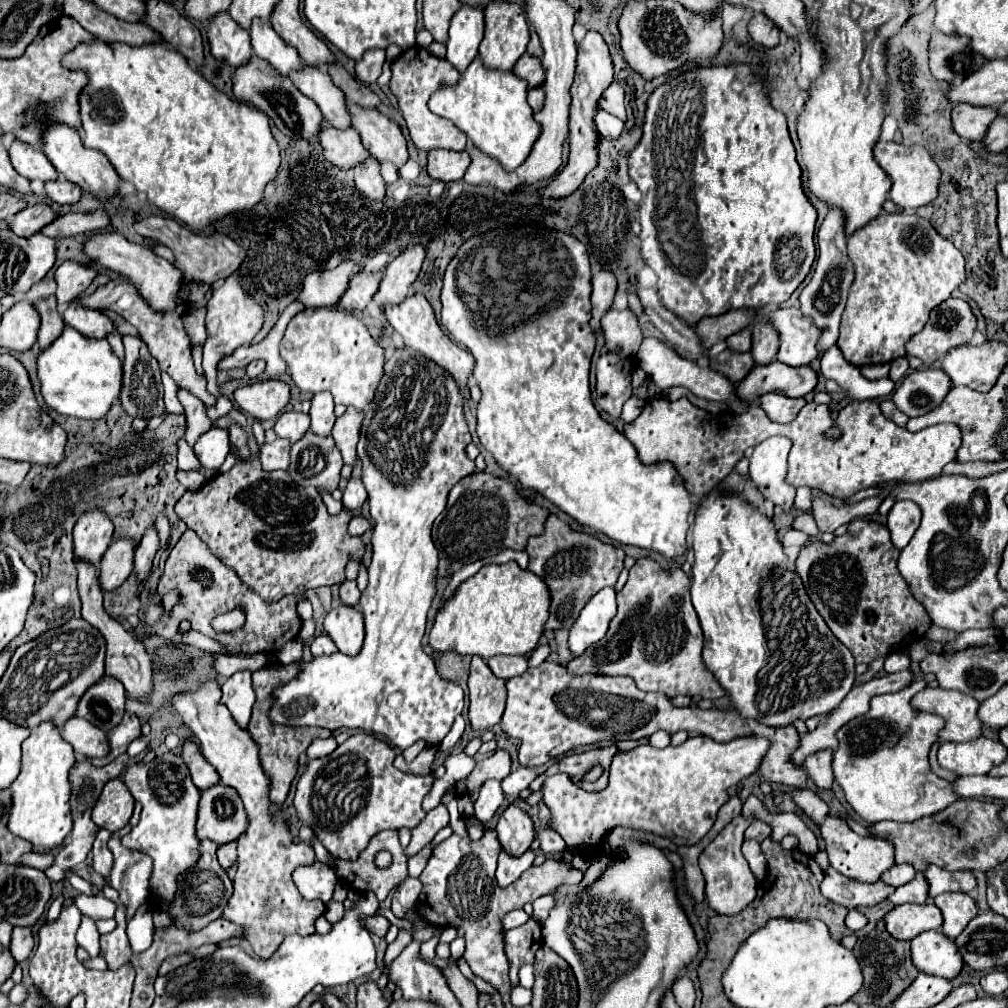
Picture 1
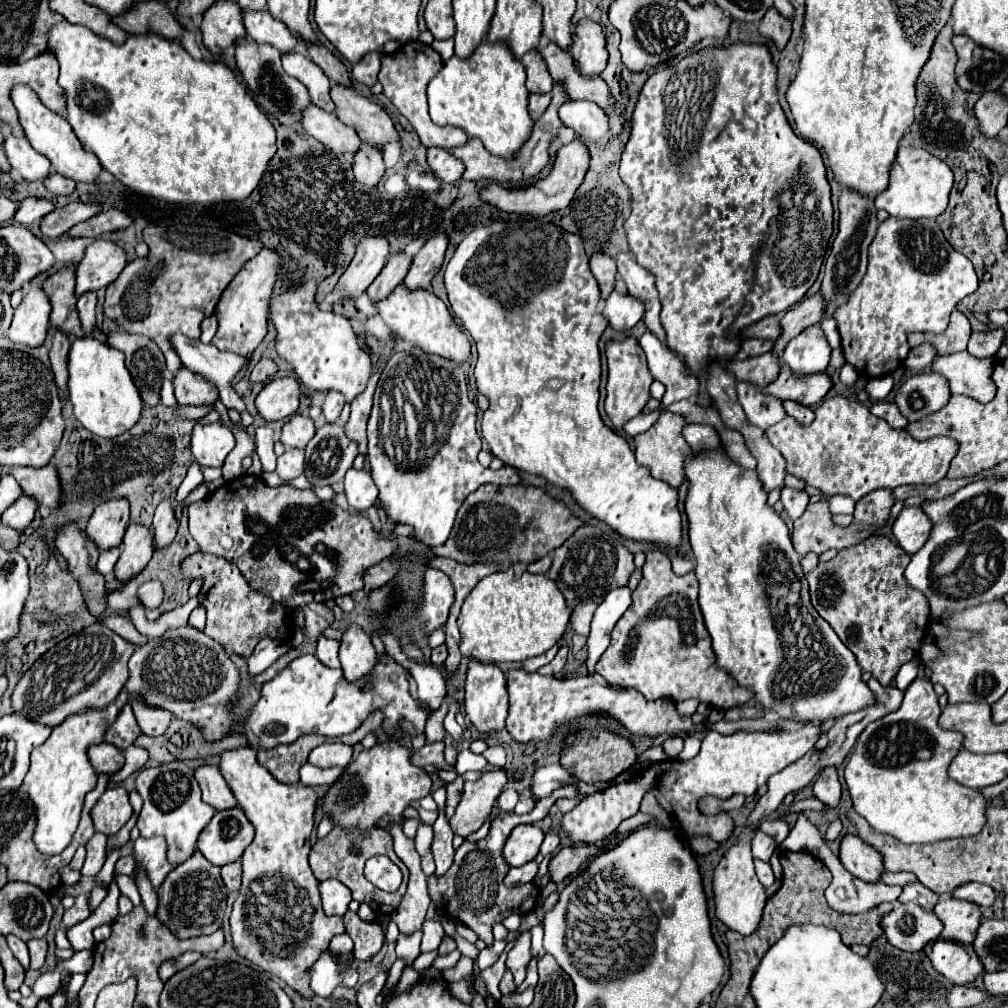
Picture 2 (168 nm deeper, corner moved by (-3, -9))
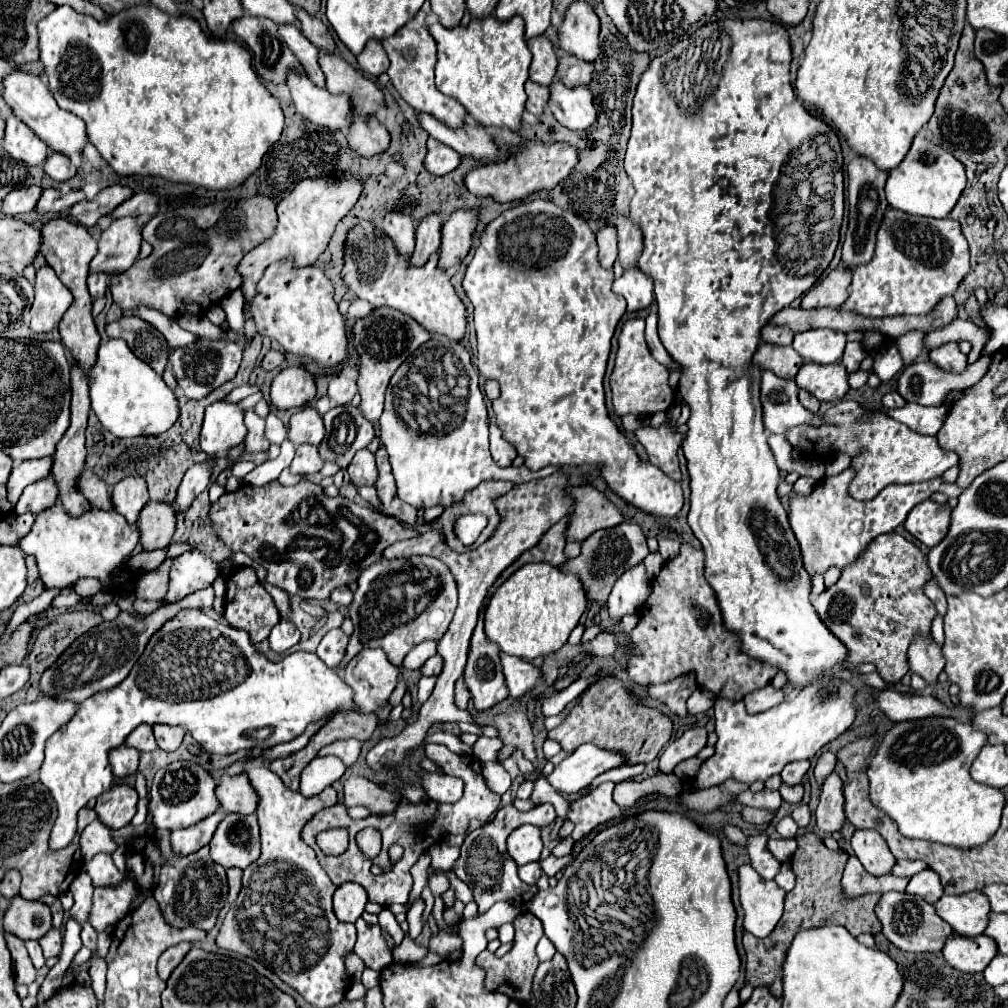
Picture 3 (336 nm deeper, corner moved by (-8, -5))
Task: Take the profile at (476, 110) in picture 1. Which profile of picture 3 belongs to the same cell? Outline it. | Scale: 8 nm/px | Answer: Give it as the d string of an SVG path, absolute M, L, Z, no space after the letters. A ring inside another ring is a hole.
M489 16L483 20L471 20L467 28L443 28L439 22L429 24L429 32L437 40L437 64L435 86L441 94L465 106L481 126L521 130L521 114L525 110L527 94L525 82L529 80L531 52L525 42L525 28L521 18L499 22Z

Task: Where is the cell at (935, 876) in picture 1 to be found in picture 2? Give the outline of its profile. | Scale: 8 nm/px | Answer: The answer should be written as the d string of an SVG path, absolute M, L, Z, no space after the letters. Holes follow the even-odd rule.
M964 884L960 888L956 888L952 892L954 898L960 898L960 900L970 900L982 908L990 908L996 900L996 892L994 888L986 886L986 884Z

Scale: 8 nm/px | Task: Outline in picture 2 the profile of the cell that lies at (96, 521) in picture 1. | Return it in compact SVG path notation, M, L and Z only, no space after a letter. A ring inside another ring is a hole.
M126 498L104 502L94 510L86 526L86 534L98 544L100 552L104 552L122 544L128 520L130 504Z

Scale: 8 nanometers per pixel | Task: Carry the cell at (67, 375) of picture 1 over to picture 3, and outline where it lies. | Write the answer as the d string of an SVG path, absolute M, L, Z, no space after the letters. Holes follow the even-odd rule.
M107 340L99 346L97 360L89 370L89 396L91 410L99 422L119 438L161 434L169 430L179 416L175 394L167 388L163 378L151 370L151 366L141 362L129 350L125 340Z

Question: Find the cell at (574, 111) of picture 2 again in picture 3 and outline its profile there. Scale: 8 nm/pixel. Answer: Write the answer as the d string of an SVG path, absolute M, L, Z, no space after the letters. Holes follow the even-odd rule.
M555 82L551 84L549 108L557 122L569 130L587 130L597 124L597 108L589 88L567 88Z

